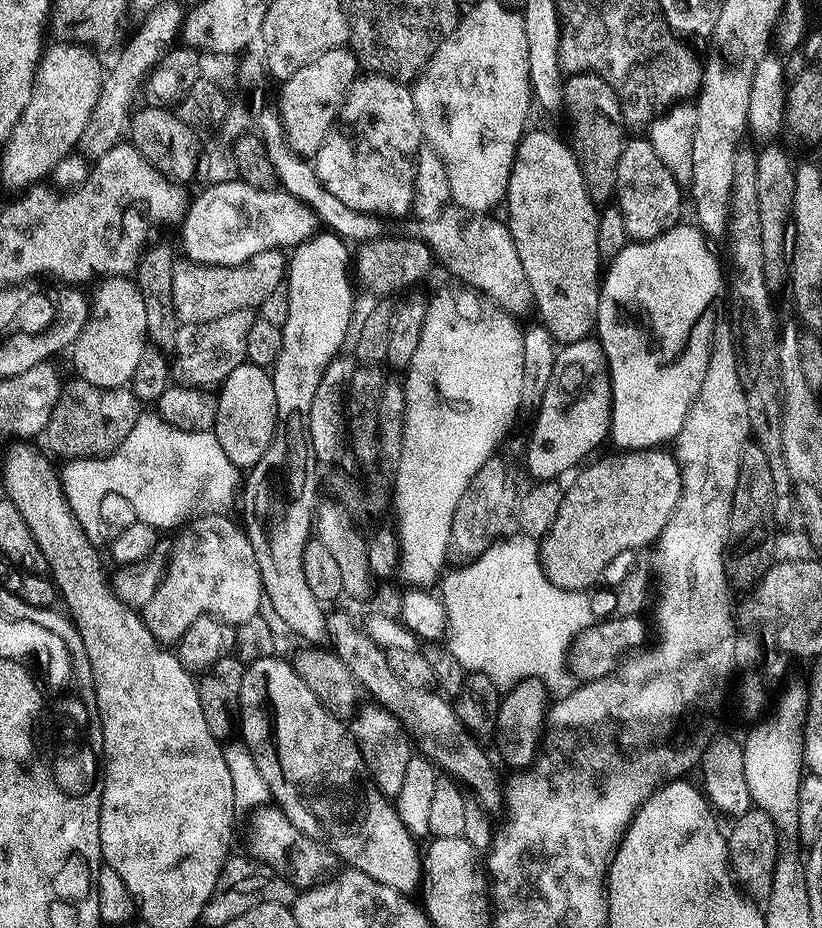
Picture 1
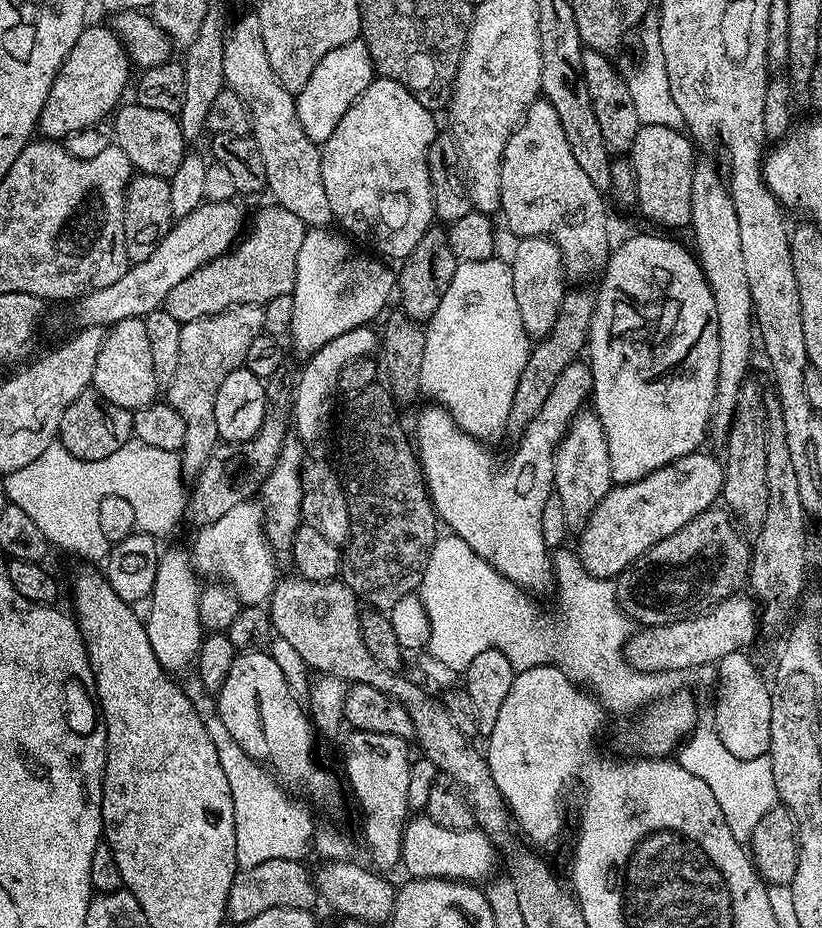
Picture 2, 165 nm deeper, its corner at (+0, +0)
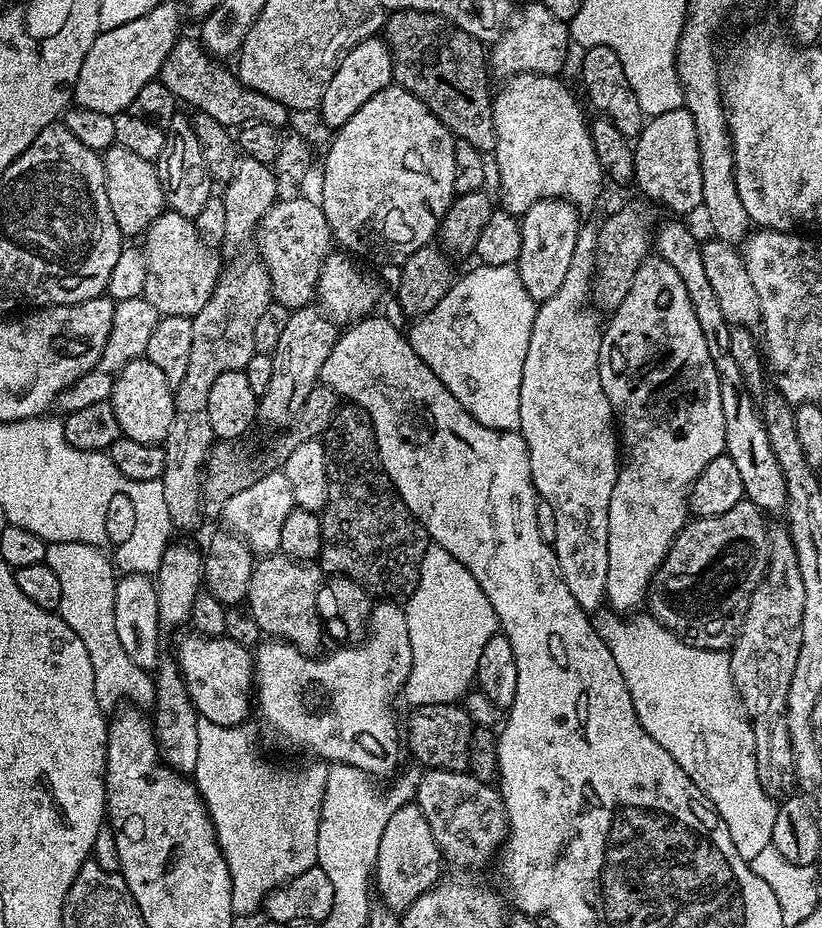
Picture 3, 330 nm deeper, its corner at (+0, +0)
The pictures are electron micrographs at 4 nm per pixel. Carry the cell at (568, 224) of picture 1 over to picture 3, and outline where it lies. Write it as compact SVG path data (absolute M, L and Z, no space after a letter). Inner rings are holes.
M523 72L503 81L504 89L492 97L492 121L496 135L496 172L500 175L500 200L502 208L517 218L539 200L566 200L577 209L592 208L600 200L600 191L606 185L604 167L594 154L592 139L588 133L589 121L576 101L576 96L563 84L563 79Z

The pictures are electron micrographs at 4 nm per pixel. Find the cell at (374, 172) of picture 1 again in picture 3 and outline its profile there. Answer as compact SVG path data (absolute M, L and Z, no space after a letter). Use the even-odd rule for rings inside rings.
M389 86L378 90L378 94L374 94L374 98L370 98L370 102L366 102L363 106L358 106L358 110L351 118L341 126L335 129L332 145L328 148L328 153L324 156L324 177L320 180L320 196L318 195L318 203L320 209L326 214L326 222L332 231L332 239L343 251L351 254L353 257L361 258L365 256L368 260L373 260L376 264L393 264L399 266L403 264L406 258L410 258L410 254L414 254L414 250L425 247L429 243L428 240L437 235L440 230L440 219L446 214L446 210L454 197L457 195L454 186L454 174L456 167L454 166L454 146L456 145L456 137L452 135L451 130L440 121L428 107L418 98L414 98L414 94L410 94L399 86Z

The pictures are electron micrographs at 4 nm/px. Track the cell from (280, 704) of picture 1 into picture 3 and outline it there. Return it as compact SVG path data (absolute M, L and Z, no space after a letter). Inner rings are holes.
M191 634L176 648L174 661L180 670L180 677L184 679L185 690L192 700L192 705L200 716L210 718L210 722L218 722L218 726L231 728L243 725L248 711L254 708L254 656L247 648L227 636L201 636Z

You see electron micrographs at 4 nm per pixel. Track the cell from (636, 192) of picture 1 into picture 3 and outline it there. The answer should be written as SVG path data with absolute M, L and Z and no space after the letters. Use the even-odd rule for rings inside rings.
M687 108L669 110L667 114L651 117L639 136L635 137L632 153L636 171L635 187L640 187L653 205L661 204L669 208L672 214L692 212L695 208L697 211L703 205L698 130L694 130L694 118Z

